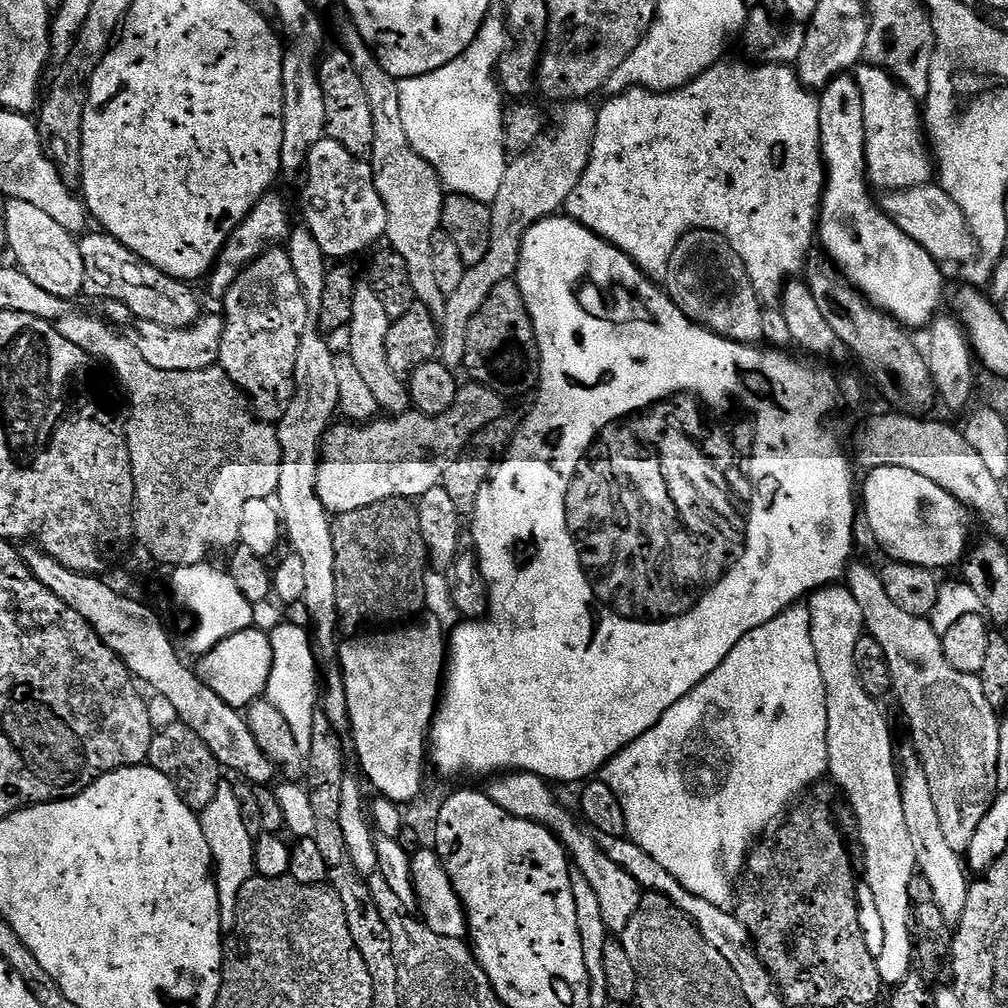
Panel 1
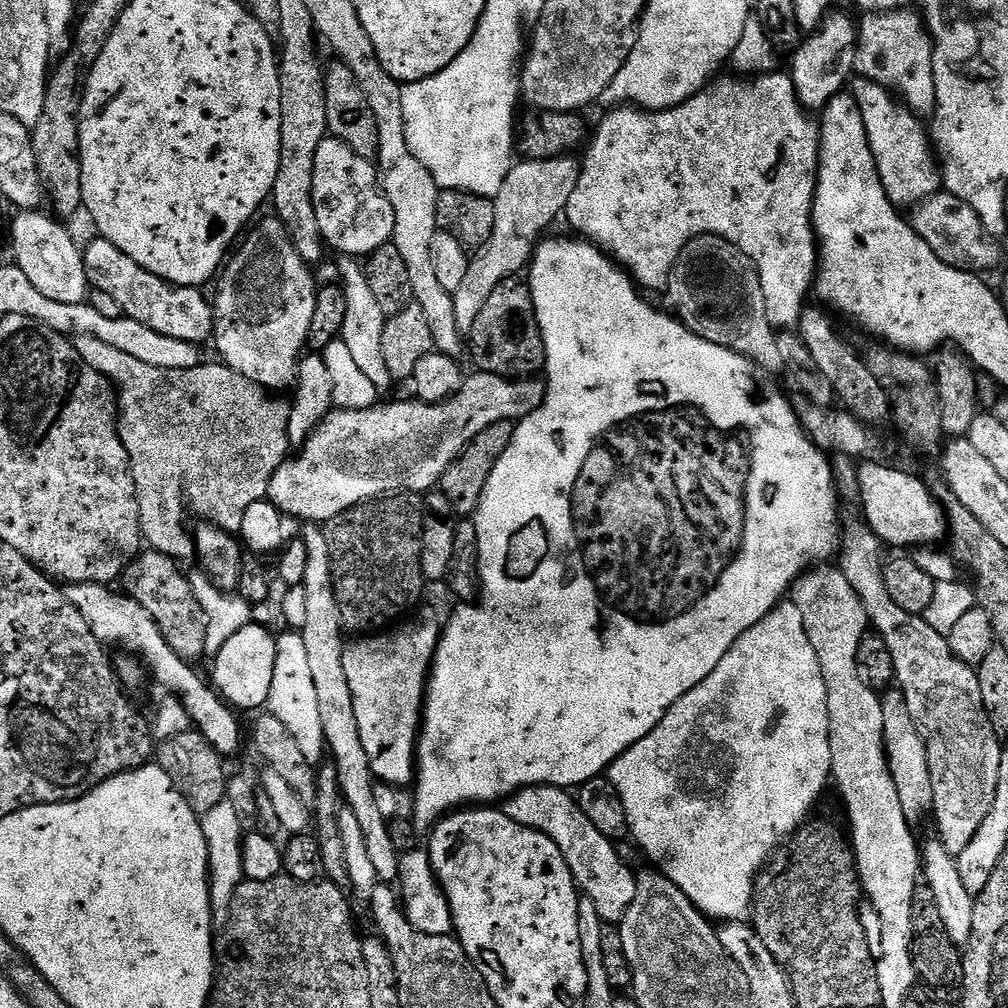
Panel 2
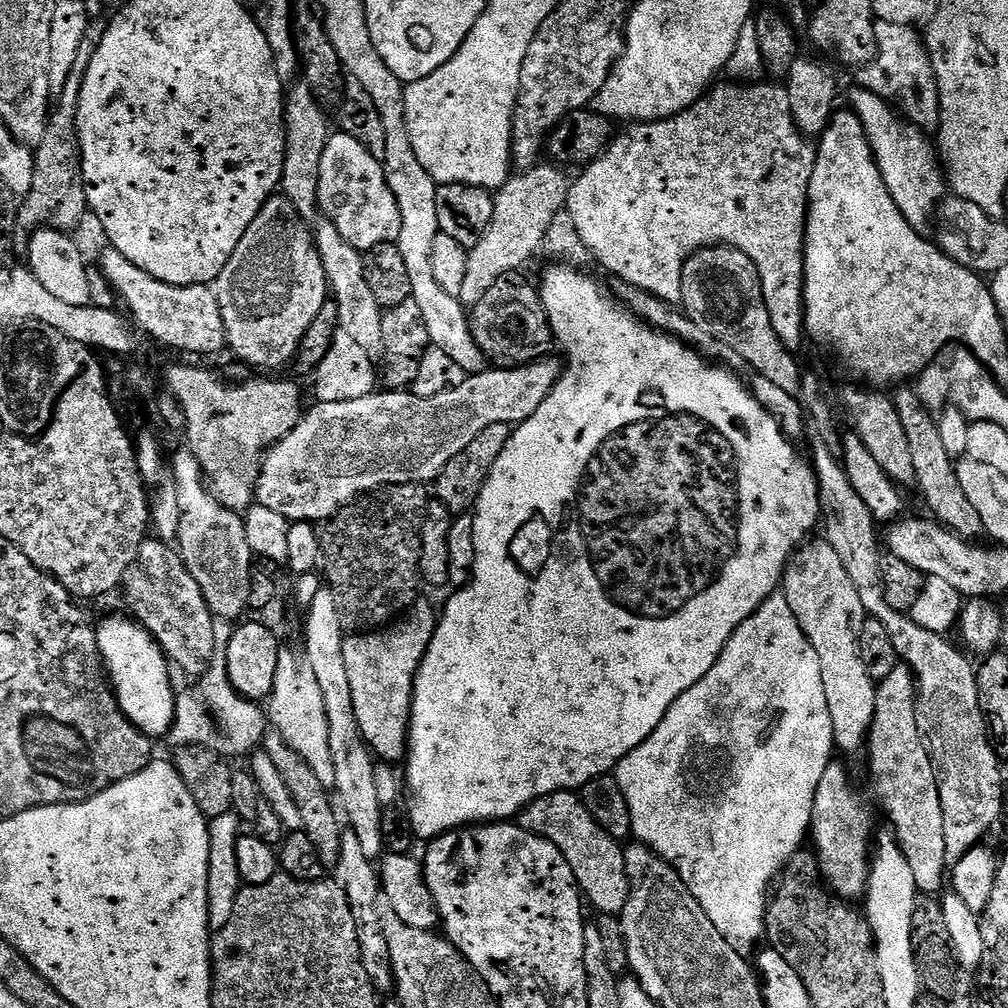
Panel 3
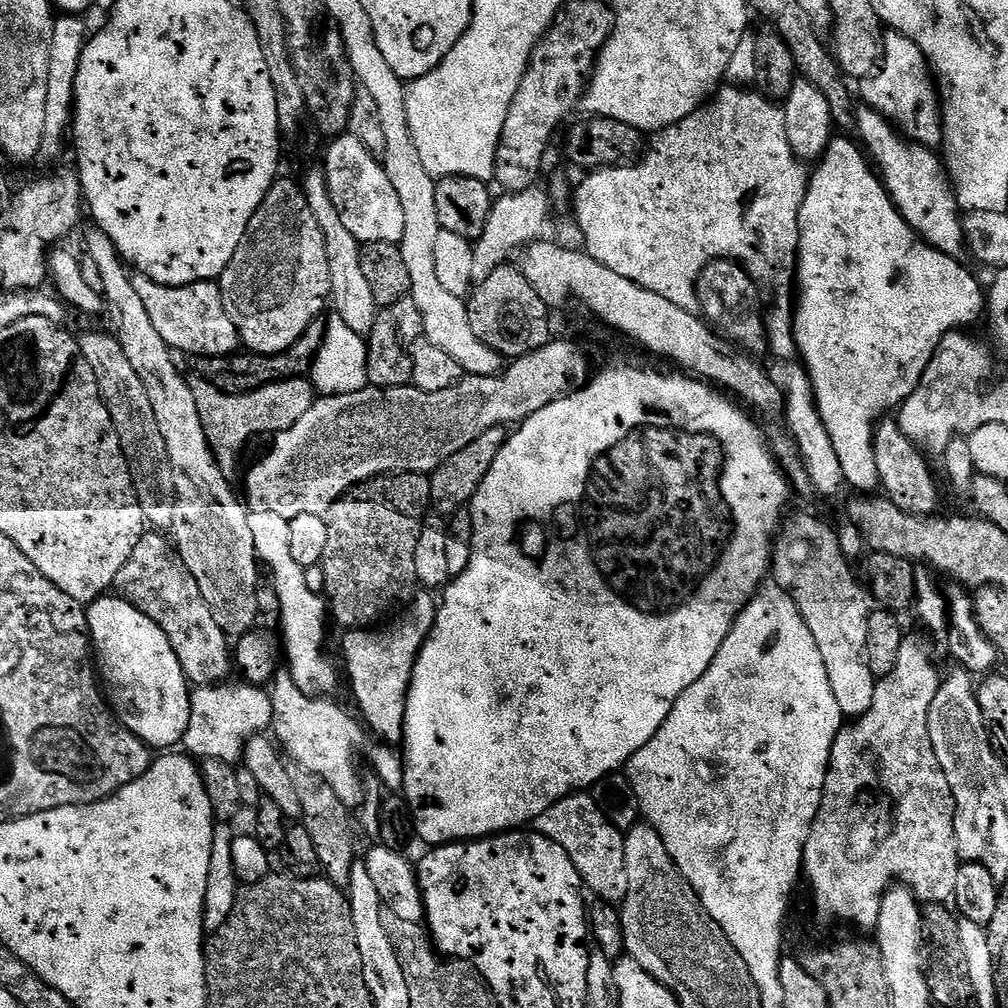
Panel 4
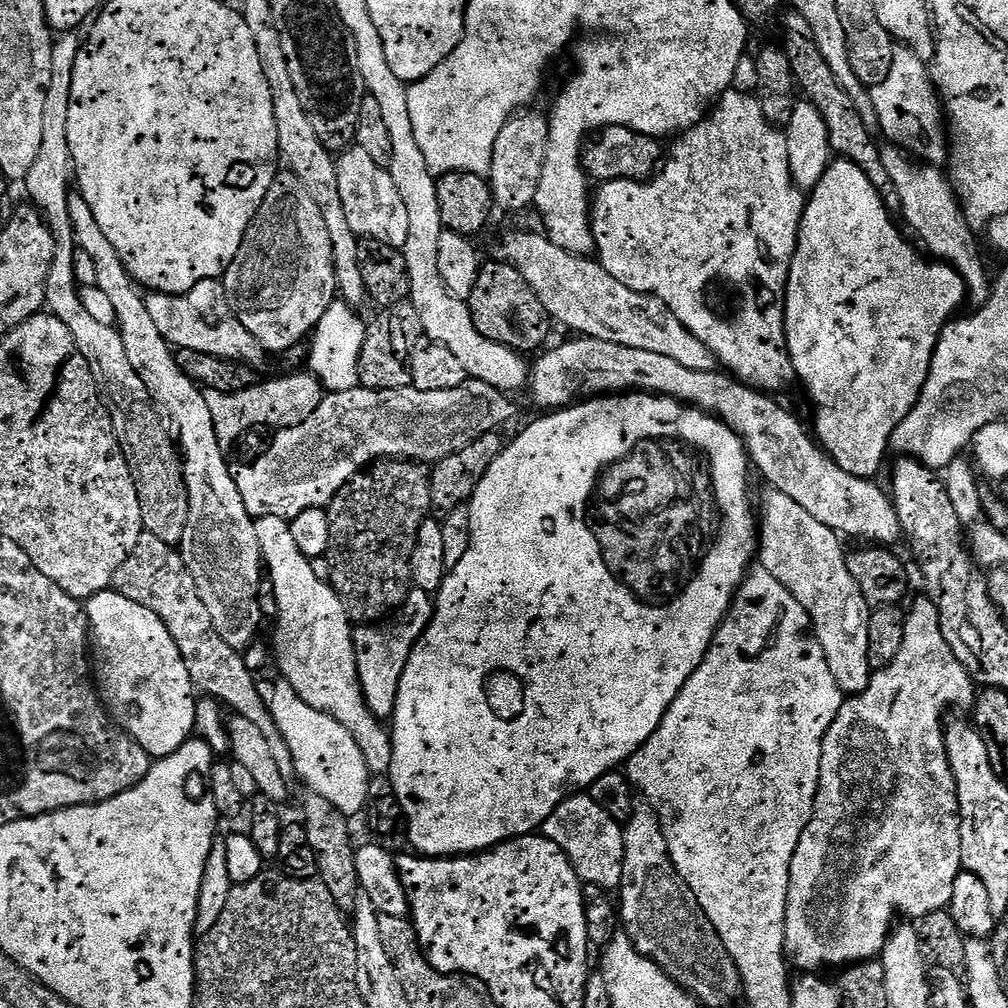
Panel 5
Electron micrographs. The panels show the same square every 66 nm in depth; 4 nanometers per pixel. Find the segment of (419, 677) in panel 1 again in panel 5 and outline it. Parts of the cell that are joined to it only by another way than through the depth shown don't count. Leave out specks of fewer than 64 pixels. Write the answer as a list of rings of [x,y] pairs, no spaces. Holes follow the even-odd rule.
[[[413,587],[404,605],[391,616],[379,622],[365,623],[355,629],[356,654],[360,661],[360,682],[364,685],[364,698],[380,720],[387,721],[394,714],[398,686],[402,682],[406,662],[424,631],[430,626],[433,607],[433,593]]]

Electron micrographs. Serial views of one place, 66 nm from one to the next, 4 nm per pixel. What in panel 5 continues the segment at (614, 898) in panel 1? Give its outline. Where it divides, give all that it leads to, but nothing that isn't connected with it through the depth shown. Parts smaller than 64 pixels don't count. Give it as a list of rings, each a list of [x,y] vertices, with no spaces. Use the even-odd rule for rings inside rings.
[[[573,794],[546,818],[542,835],[550,838],[570,858],[576,877],[584,884],[593,884],[605,890],[619,889],[624,861],[624,829],[621,821],[594,802],[588,794]]]

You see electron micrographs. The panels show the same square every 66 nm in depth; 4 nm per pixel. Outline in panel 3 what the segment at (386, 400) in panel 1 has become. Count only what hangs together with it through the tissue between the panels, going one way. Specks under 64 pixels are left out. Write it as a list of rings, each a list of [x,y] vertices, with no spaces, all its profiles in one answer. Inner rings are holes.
[[[327,218],[315,221],[314,235],[318,258],[322,258],[322,270],[326,270],[331,299],[337,304],[339,331],[349,335],[351,341],[356,342],[362,350],[371,354],[379,353],[384,312],[378,306],[370,285],[366,283],[362,253],[350,246],[350,242],[338,234],[336,227]]]

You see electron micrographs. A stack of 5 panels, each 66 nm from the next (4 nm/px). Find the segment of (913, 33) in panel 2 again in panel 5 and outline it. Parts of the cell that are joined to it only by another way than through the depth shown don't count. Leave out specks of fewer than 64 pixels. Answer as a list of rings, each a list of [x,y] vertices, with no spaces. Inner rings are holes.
[[[897,47],[890,74],[886,74],[882,82],[871,85],[870,91],[874,110],[878,114],[879,131],[884,132],[888,139],[885,141],[925,164],[940,166],[947,161],[950,144],[946,139],[946,113],[940,93],[928,77],[928,67],[922,62],[922,58],[918,58],[913,48]]]

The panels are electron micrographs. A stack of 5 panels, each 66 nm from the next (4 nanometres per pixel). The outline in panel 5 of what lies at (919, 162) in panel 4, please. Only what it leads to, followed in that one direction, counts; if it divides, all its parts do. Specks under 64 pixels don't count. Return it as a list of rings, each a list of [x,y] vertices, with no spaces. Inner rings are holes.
[[[895,146],[881,147],[880,153],[882,166],[886,166],[890,182],[894,182],[898,198],[902,198],[902,217],[916,231],[917,238],[928,247],[927,255],[949,264],[964,279],[967,299],[971,303],[973,300],[973,305],[985,304],[990,291],[990,276],[988,280],[988,272],[984,269],[984,256],[980,253],[979,242],[976,241],[977,233],[964,216],[951,179],[939,167],[925,164]]]

